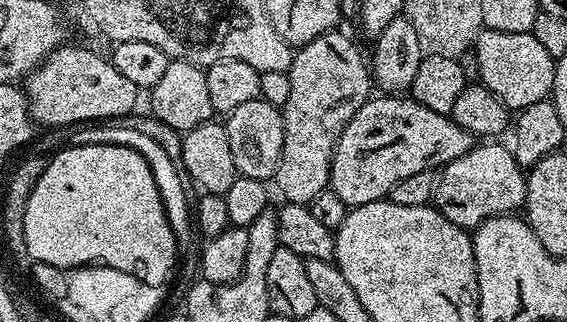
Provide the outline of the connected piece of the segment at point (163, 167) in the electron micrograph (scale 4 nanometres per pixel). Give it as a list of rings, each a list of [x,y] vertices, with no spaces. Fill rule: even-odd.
[[[81,124],[74,129],[73,140],[79,146],[129,146],[135,152],[139,152],[143,156],[143,160],[147,160],[147,164],[155,176],[155,184],[159,188],[159,196],[163,200],[165,221],[173,233],[176,253],[181,255],[192,252],[195,222],[191,217],[191,198],[189,202],[188,196],[185,195],[187,183],[179,180],[179,175],[175,173],[175,164],[171,164],[167,152],[163,152],[163,148],[159,148],[159,144],[154,144],[148,136],[142,136],[139,132],[131,132],[131,128],[127,128],[123,124],[97,124],[92,128]]]

